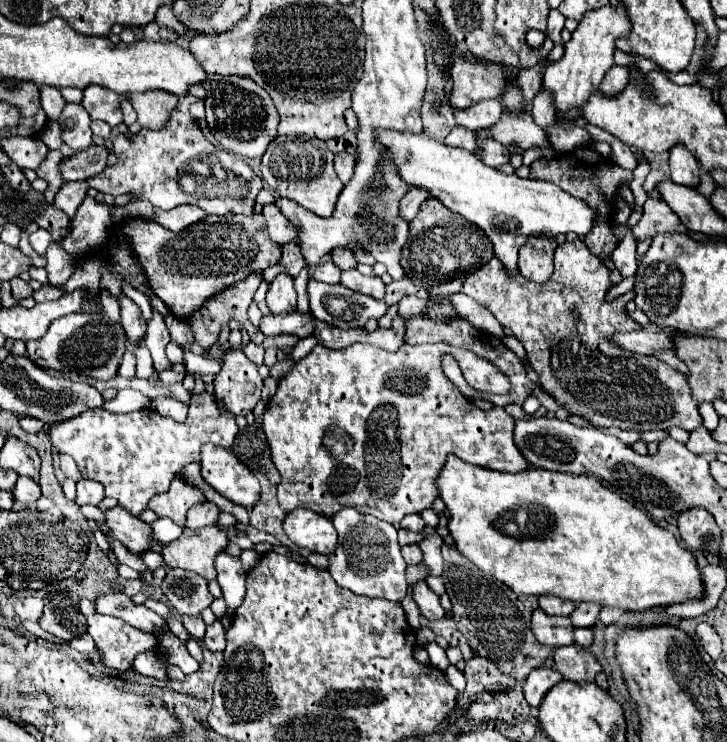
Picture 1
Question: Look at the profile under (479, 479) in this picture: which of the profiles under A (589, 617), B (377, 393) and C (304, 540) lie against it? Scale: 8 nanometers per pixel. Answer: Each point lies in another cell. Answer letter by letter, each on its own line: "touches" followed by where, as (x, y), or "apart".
A: touches (590, 602)
B: touches (474, 465)
C: apart

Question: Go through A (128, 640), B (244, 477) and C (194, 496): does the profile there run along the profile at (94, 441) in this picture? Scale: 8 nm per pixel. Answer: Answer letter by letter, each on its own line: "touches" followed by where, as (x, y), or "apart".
A: apart
B: touches (214, 445)
C: touches (162, 493)

